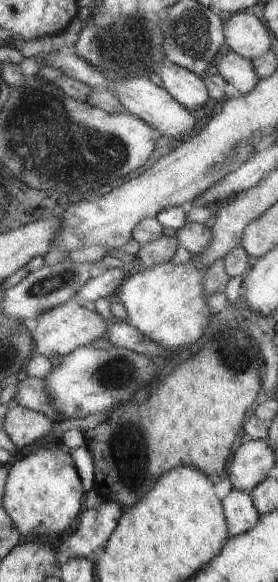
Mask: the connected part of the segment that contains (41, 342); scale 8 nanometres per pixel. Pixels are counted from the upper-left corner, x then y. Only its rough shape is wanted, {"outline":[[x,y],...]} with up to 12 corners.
{"outline":[[71,299],[34,318],[48,359],[104,339],[106,321]]}

